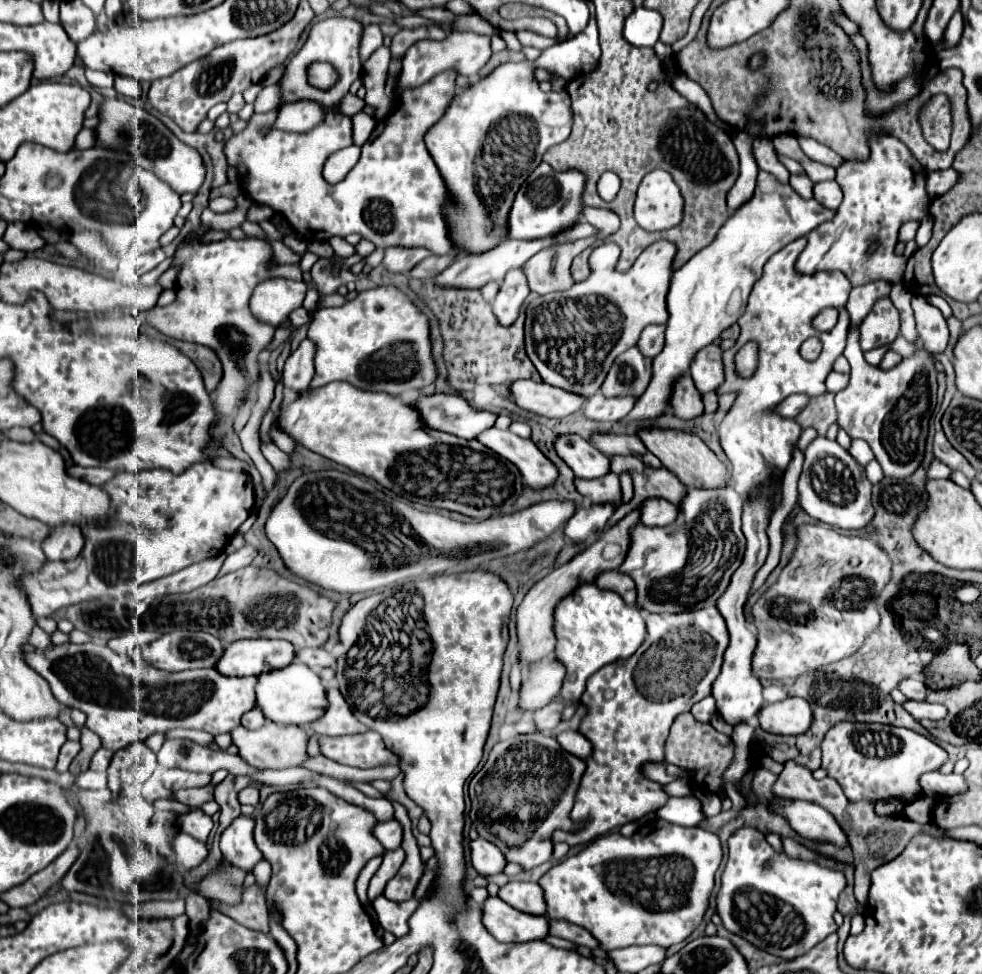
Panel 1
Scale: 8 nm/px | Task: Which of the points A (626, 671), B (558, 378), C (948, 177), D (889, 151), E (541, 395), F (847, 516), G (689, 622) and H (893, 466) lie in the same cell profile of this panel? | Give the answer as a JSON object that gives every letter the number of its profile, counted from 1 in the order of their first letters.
{"A":1,"B":2,"C":3,"D":4,"E":5,"F":6,"G":1,"H":7}

